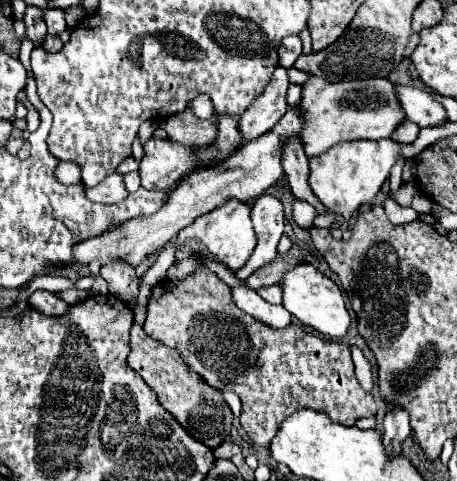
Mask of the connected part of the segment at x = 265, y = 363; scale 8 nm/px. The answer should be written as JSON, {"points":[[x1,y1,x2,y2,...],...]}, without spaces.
{"points":[[194,252,192,260,202,264,202,268,196,268,192,274,188,274,182,280,164,278,152,288,144,330,154,340,170,348,176,348,182,360,210,386,218,390,230,390,240,396,242,400,240,424,256,446,268,446,274,434,278,432,280,424,298,410,308,408,314,412,322,412,336,424,344,424,344,426,354,426,358,418,376,414,376,402,372,394,364,392,356,380,354,362,348,344,324,340,320,336,308,334,302,326,274,330,268,328,266,324,260,324,258,320,244,314,234,304,230,286,226,286,210,268,206,268,206,264,202,262,206,258,200,252]]}

